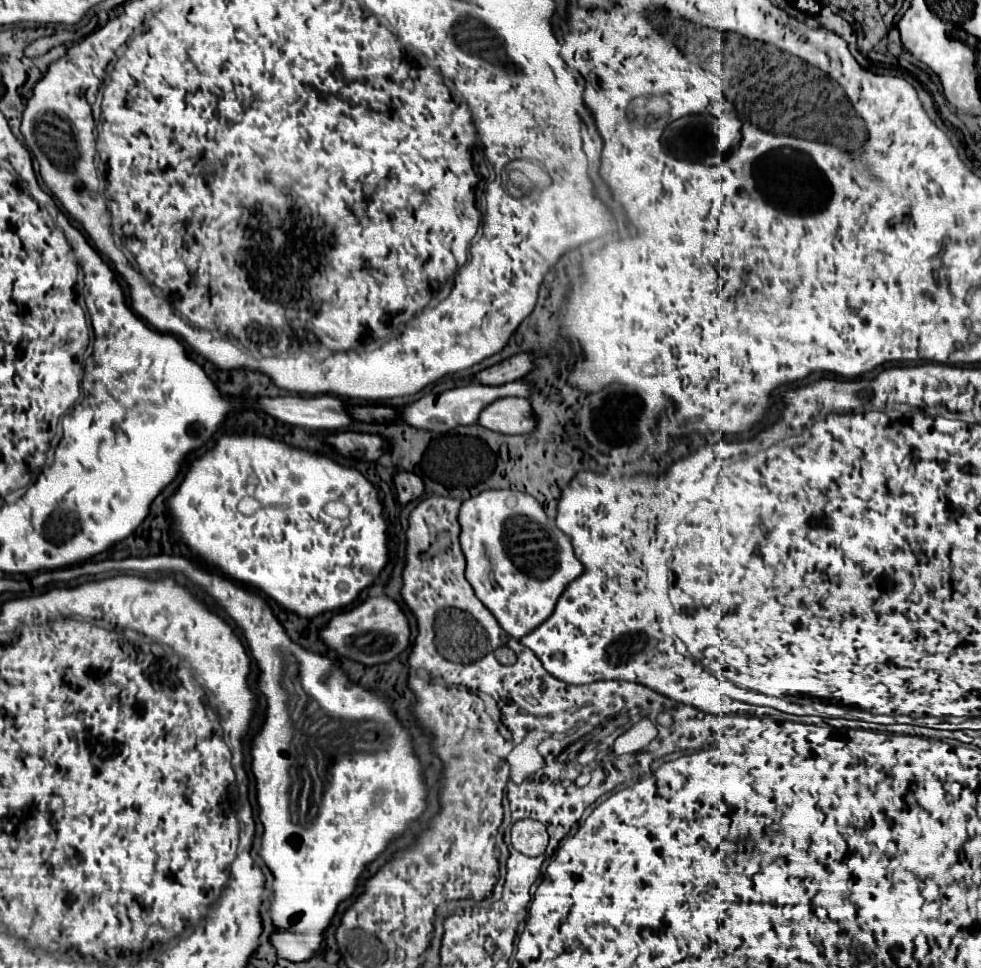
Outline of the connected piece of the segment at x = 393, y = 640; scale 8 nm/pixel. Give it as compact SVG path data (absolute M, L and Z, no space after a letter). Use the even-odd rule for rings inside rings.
M377 596L377 598L367 598L363 604L335 614L327 628L319 632L329 648L333 648L337 654L357 660L361 664L373 666L373 664L385 664L397 658L401 652L407 650L409 646L409 620L401 606L391 600L389 596Z

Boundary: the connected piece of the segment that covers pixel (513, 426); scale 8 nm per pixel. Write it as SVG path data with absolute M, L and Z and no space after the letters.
M501 398L481 412L479 424L501 434L529 434L535 430L537 420L529 400Z

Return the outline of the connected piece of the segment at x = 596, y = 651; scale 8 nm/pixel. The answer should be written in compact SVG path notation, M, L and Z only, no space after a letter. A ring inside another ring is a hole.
M583 470L579 474L575 474L571 478L571 484L567 484L567 488L563 488L563 496L559 498L559 512L555 516L555 524L571 536L571 544L573 544L573 550L575 550L575 556L577 560L583 564L583 574L579 578L575 578L567 590L561 594L557 606L555 606L555 612L541 624L537 626L533 632L529 632L527 636L523 636L521 644L525 644L527 648L531 648L535 652L535 656L541 660L543 668L555 676L557 680L563 680L567 684L591 684L591 682L599 682L599 680L627 680L627 682L637 682L637 684L645 684L647 688L675 700L675 702L681 702L681 704L689 704L693 708L699 708L705 712L705 692L709 686L713 686L713 696L717 694L717 676L715 674L709 674L705 672L703 666L699 666L693 658L685 658L681 654L675 652L675 646L673 646L673 638L665 636L661 630L659 630L659 622L657 622L657 616L655 612L651 610L651 604L647 604L641 596L645 592L645 578L647 578L647 572L643 568L643 552L647 550L649 542L655 538L655 530L657 530L657 524L659 524L659 518L657 518L657 486L659 486L659 476L649 476L649 474L635 474L635 476L609 476L609 474L595 474L591 470Z

